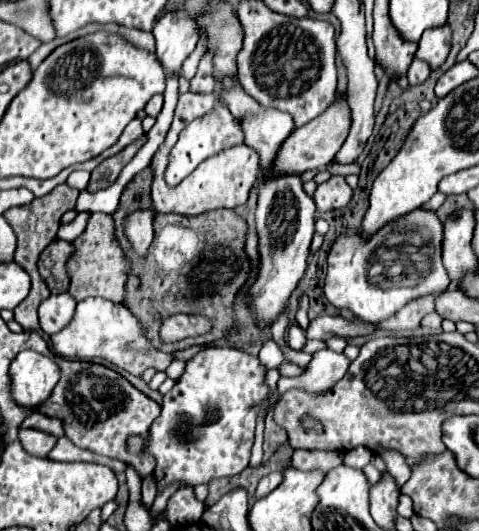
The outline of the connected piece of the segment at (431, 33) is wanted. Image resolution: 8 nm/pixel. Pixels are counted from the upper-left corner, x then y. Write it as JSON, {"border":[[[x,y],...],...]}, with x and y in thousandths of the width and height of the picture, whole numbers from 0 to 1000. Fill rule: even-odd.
{"border":[[[935,45],[914,53],[894,53],[885,68],[873,79],[868,109],[894,117],[902,128],[919,128],[939,98],[939,75],[944,75],[944,53]]]}

